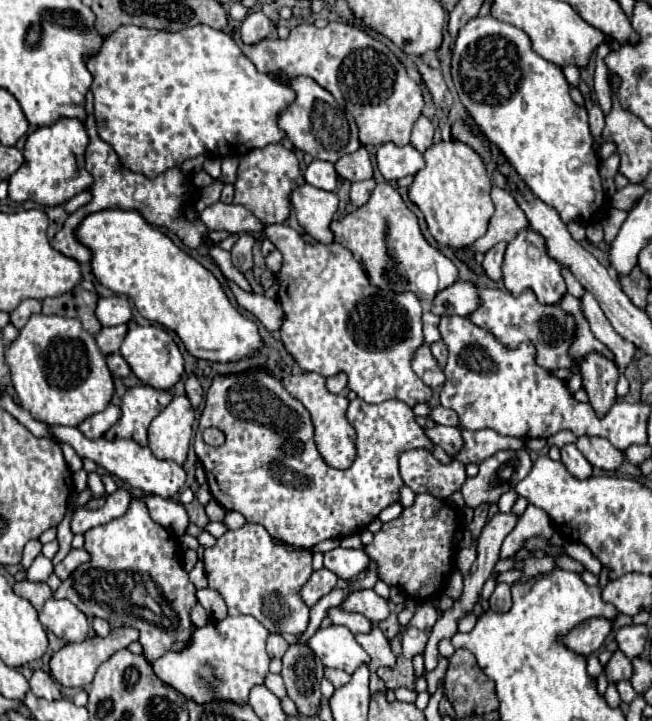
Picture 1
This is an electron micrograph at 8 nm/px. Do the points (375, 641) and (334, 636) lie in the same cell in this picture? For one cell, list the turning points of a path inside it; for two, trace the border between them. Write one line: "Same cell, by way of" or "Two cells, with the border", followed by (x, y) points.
Two cells, with the border (356, 636), (357, 643), (363, 647), (366, 654), (369, 654), (371, 658), (368, 666)

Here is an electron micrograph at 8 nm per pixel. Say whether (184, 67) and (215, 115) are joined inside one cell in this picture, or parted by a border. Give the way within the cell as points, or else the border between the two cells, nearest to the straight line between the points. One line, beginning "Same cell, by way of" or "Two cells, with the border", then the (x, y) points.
Same cell, by way of (209, 91)

